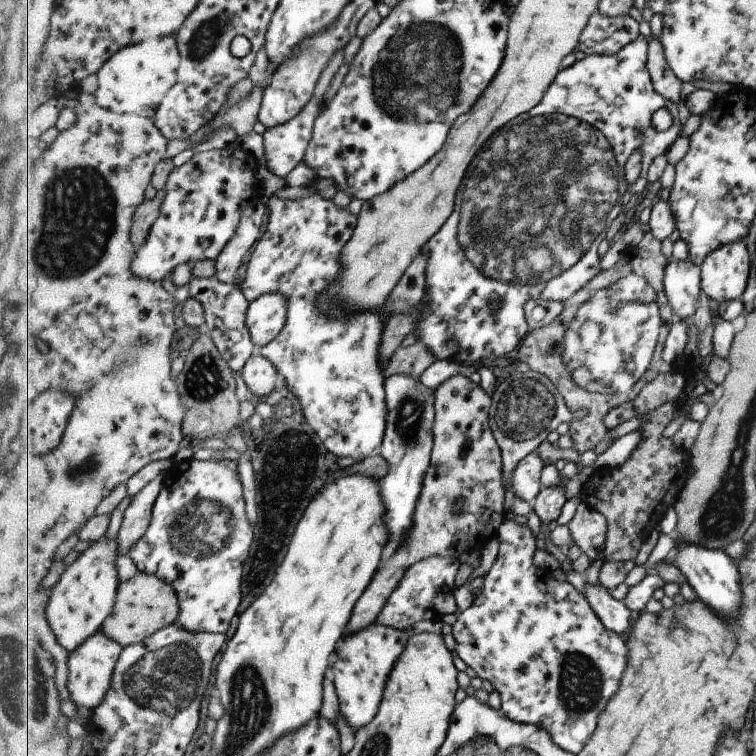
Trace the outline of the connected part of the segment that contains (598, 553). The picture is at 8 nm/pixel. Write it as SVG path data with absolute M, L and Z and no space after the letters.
M581 502L574 517L569 522L569 527L572 539L581 548L581 551L593 561L602 560L606 564L602 553L607 539L607 530L609 530L607 518L599 510L591 508L585 502Z

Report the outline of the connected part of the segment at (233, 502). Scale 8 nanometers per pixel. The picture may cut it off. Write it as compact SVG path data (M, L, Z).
M188 459L174 464L167 473L165 486L153 510L151 526L144 538L131 548L130 556L140 572L155 574L176 591L179 619L192 632L225 634L239 612L243 598L245 562L251 554L255 524L247 520L243 484L237 472L237 460Z

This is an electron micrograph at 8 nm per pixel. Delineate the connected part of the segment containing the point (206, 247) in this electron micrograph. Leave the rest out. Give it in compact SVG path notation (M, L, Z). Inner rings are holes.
M237 141L219 150L195 151L187 163L174 168L164 186L167 194L161 215L147 240L137 247L131 264L133 274L141 279L162 282L170 278L173 268L179 264L192 266L203 260L215 262L235 236L243 212L265 201L257 173L250 154Z

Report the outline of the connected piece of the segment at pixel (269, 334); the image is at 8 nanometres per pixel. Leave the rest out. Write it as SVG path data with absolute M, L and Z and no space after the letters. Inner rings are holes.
M281 292L263 294L250 302L247 327L255 342L256 351L269 344L285 329L289 316L287 296Z

